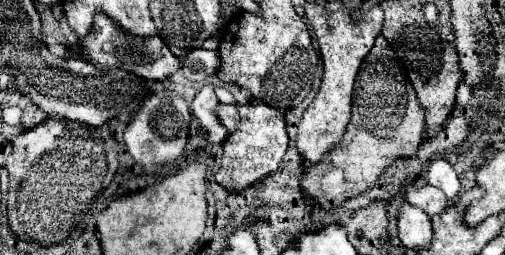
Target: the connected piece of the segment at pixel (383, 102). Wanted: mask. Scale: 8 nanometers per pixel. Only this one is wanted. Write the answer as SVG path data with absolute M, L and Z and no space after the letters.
M376 36L376 42L356 76L352 94L352 118L346 126L344 138L336 146L336 152L326 152L318 164L304 170L302 188L324 208L336 208L344 200L372 188L386 166L398 158L416 154L422 138L424 108L416 98L404 66L396 64L396 54L388 46L386 38Z

